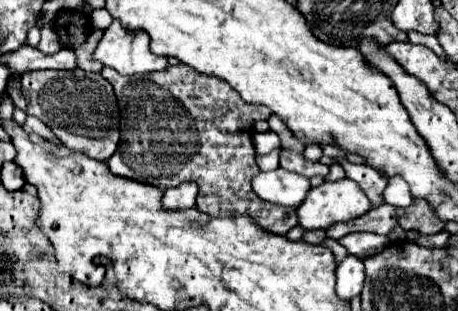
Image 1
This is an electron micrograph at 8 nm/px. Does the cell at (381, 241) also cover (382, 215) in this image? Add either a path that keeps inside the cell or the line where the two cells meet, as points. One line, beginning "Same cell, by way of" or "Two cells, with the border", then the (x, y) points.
Two cells, with the border (339, 240), (347, 236), (347, 234), (354, 234), (357, 232), (370, 232), (373, 234), (388, 236)

